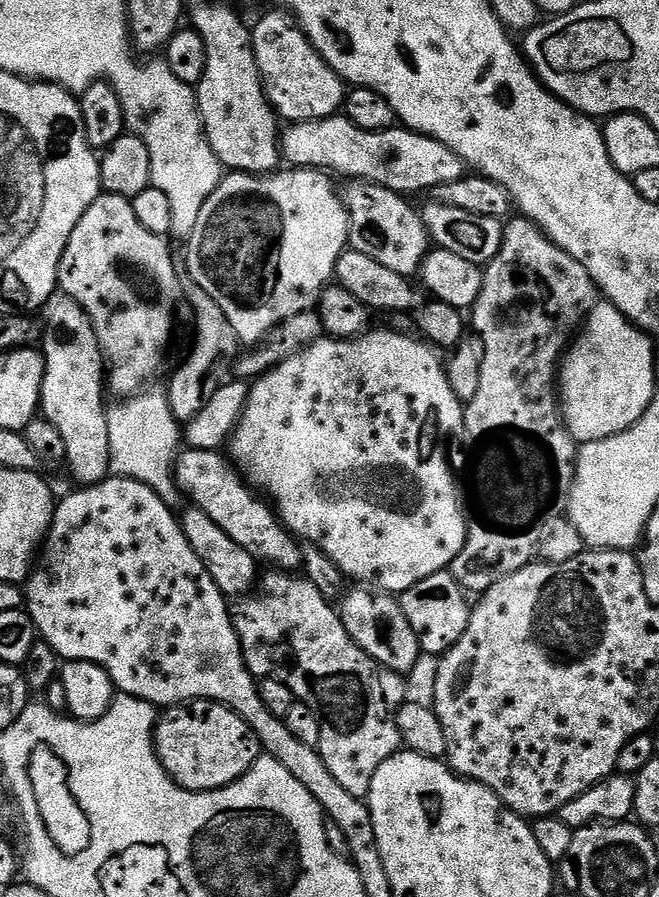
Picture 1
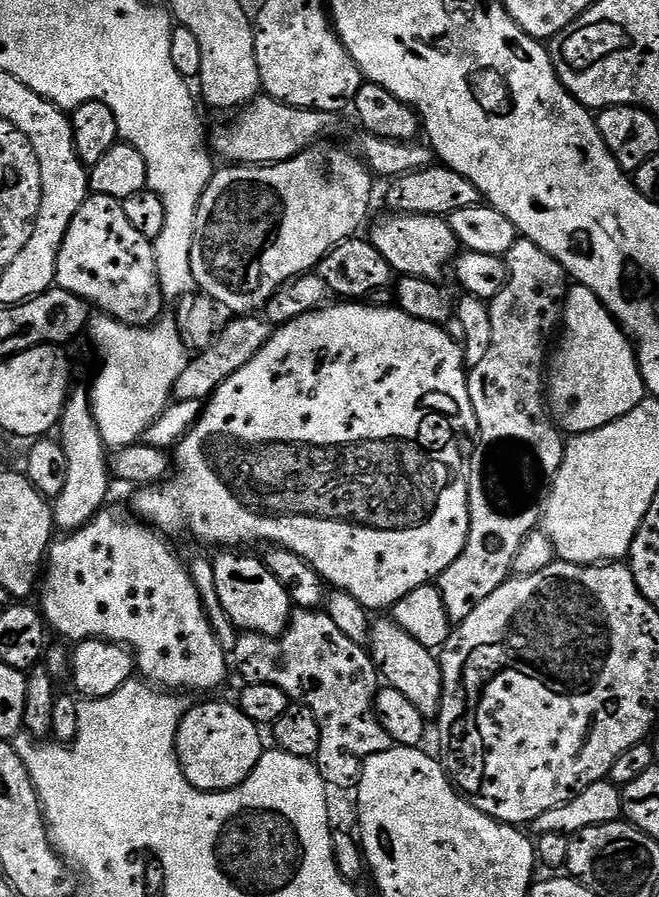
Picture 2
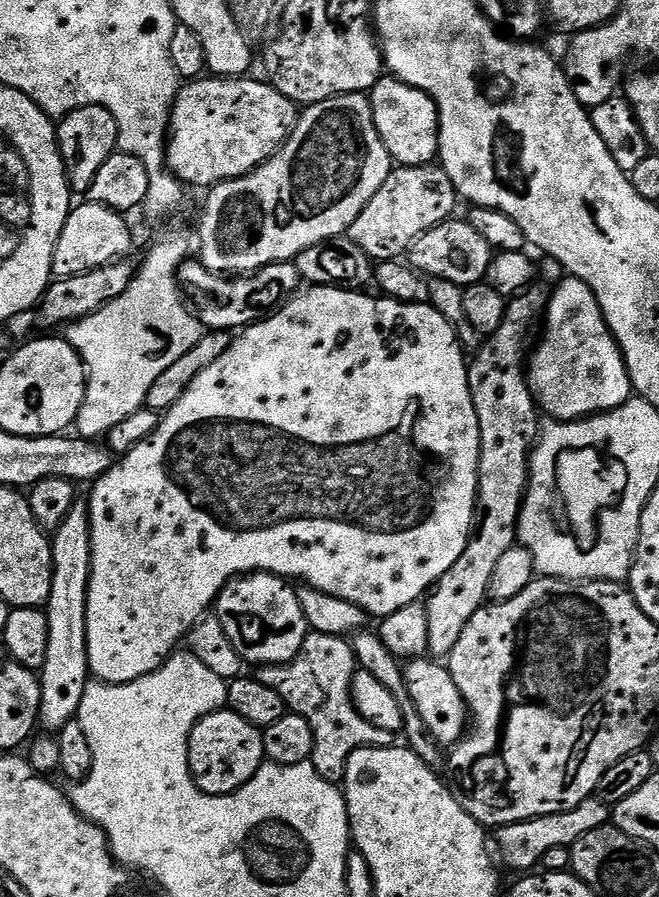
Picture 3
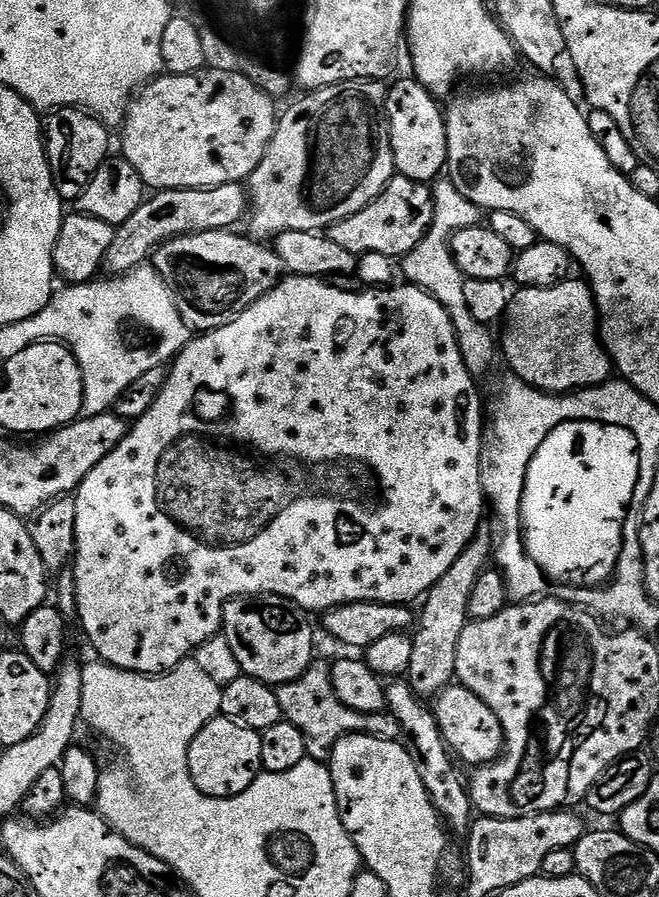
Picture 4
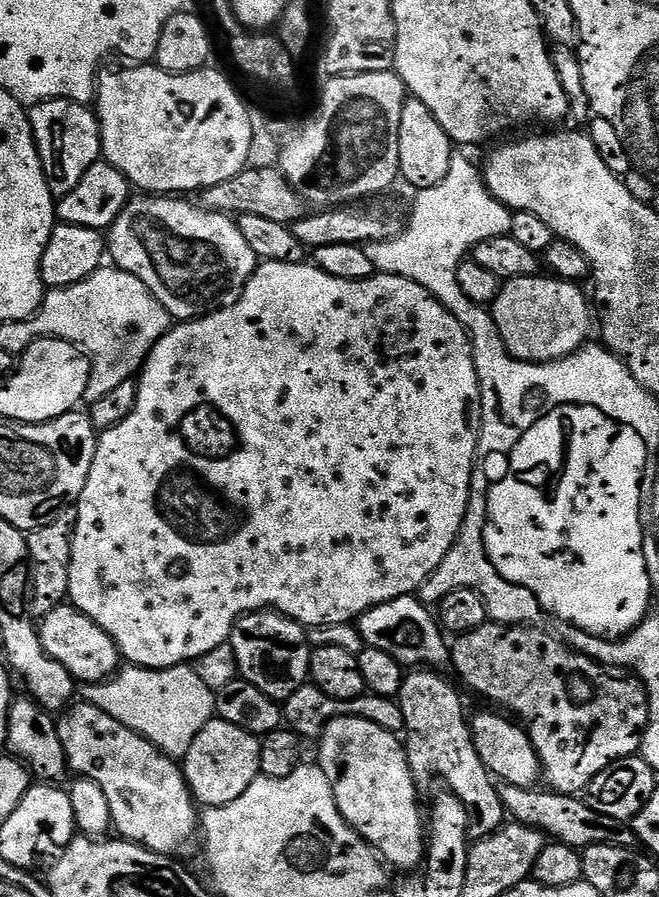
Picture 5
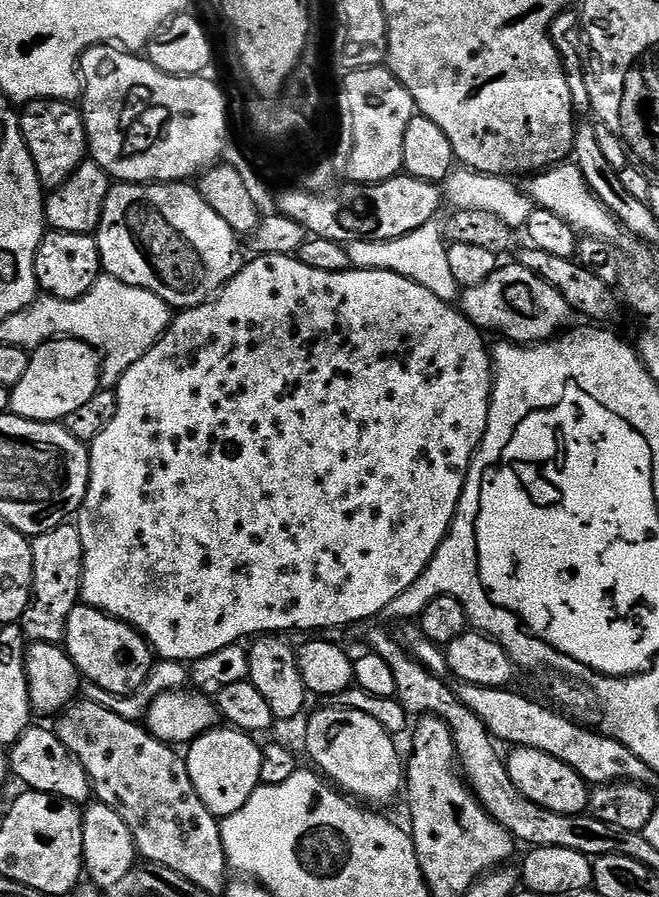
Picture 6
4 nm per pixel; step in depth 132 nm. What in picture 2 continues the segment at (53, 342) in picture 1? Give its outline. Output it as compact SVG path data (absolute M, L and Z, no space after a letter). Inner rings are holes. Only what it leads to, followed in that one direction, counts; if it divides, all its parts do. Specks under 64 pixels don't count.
M73 391L69 395L64 413L60 416L58 439L66 454L70 471L66 477L66 487L52 504L52 523L61 533L67 534L86 526L109 503L110 452L104 446L104 439L98 430L98 422L92 413L92 402L87 391Z

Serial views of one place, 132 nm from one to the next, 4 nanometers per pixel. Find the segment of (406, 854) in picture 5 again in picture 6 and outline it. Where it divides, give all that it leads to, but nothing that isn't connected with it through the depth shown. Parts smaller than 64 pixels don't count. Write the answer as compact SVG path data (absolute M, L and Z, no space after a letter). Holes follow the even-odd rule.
M356 706L320 708L309 718L304 728L304 744L308 747L309 758L317 764L315 767L337 789L369 805L388 804L399 792L401 795L405 787L406 768L402 763L402 752L400 756L392 740L395 739L377 720Z

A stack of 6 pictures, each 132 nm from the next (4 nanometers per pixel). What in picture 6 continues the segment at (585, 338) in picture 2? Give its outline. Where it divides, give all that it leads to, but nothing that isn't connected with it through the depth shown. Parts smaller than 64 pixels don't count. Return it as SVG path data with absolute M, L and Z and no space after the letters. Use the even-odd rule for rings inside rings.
M512 262L505 268L504 265L497 267L496 272L486 278L486 282L464 288L458 308L477 328L485 333L497 332L508 339L505 341L516 346L535 346L553 339L570 317L566 298L562 298L562 294L541 276L526 270L518 262Z

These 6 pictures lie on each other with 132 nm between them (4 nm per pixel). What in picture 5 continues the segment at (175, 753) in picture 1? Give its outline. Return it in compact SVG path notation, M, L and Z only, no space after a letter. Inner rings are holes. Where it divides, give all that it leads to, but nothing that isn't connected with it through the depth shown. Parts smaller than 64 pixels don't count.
M213 718L201 732L191 737L188 752L182 757L184 777L197 805L217 808L242 798L260 775L260 740L230 722Z

